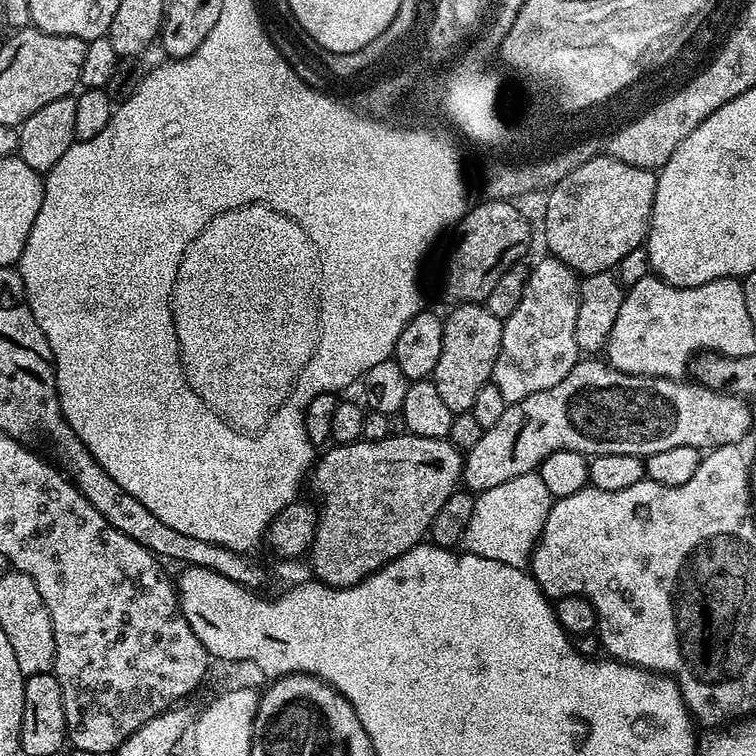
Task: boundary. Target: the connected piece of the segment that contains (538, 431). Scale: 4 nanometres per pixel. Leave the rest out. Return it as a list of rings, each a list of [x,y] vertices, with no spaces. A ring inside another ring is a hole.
[[[584,358],[558,382],[558,386],[550,386],[550,390],[538,390],[538,394],[530,394],[530,398],[522,398],[522,402],[510,404],[508,409],[498,418],[498,423],[489,428],[485,428],[482,438],[478,438],[478,446],[467,449],[464,456],[464,475],[462,484],[465,489],[473,494],[479,494],[490,490],[494,486],[502,486],[502,482],[510,482],[510,478],[518,478],[527,472],[536,472],[543,460],[550,454],[560,450],[570,450],[571,452],[580,452],[583,456],[589,458],[601,456],[602,454],[634,454],[641,458],[647,458],[658,454],[658,450],[670,450],[673,446],[694,446],[701,450],[711,450],[721,448],[727,444],[740,444],[743,436],[752,428],[752,412],[749,401],[743,396],[730,396],[722,392],[715,392],[709,388],[704,388],[697,382],[684,384],[683,379],[671,380],[665,376],[639,376],[638,374],[626,374],[622,370],[612,367],[611,364],[600,358]]]

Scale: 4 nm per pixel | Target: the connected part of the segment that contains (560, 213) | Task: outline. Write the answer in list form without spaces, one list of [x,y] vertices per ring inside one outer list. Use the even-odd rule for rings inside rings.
[[[609,154],[578,166],[548,192],[545,240],[548,251],[581,277],[612,272],[630,250],[647,241],[657,173],[627,165]]]

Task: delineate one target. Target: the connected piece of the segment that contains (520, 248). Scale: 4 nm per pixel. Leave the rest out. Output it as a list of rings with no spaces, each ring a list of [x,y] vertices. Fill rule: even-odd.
[[[481,199],[481,204],[476,204],[467,209],[462,221],[464,233],[460,236],[460,241],[456,244],[456,249],[452,252],[452,257],[448,260],[448,273],[444,276],[444,296],[452,300],[453,305],[458,304],[478,304],[487,301],[490,289],[494,282],[510,270],[510,266],[521,263],[528,253],[531,240],[531,226],[526,218],[516,209],[515,203],[511,199]]]

